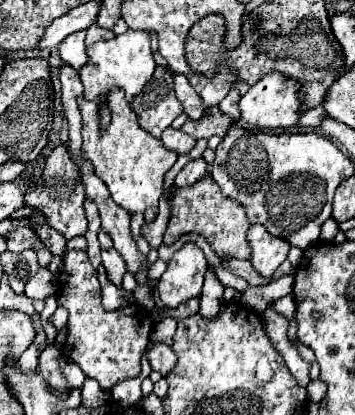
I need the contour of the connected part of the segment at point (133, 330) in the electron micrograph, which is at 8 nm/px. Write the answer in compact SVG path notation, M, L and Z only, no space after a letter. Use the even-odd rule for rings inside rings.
M70 250L63 255L63 269L57 275L57 281L57 305L69 311L63 353L75 361L87 377L95 379L103 391L111 391L111 387L115 387L119 381L137 377L141 373L141 355L153 331L151 317L137 305L103 311L97 271L91 265L86 251Z

